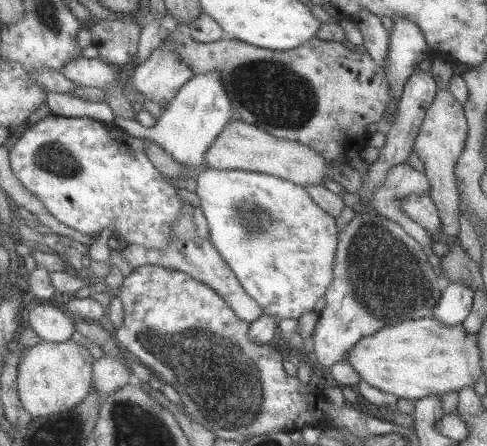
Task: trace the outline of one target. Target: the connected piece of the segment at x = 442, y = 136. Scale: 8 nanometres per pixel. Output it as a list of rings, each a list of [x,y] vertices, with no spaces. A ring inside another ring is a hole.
[[[446,89],[436,90],[431,104],[425,111],[421,126],[415,135],[412,152],[417,155],[425,168],[425,179],[429,183],[429,198],[439,212],[442,237],[457,236],[459,233],[458,218],[462,214],[459,207],[453,170],[457,157],[463,150],[466,139],[466,118],[460,102]]]

